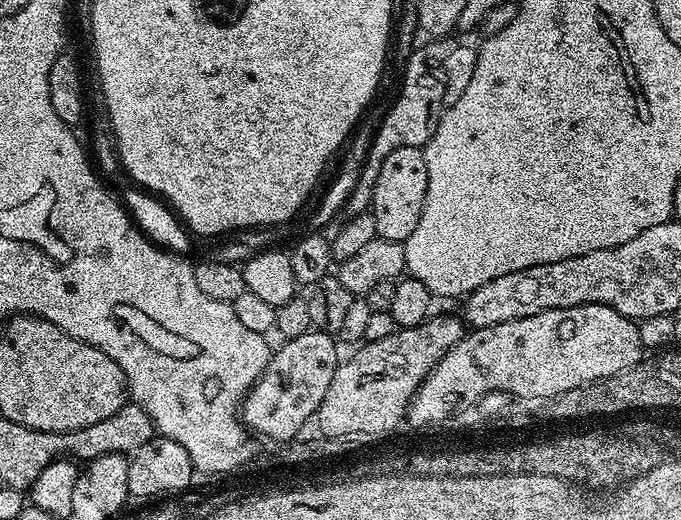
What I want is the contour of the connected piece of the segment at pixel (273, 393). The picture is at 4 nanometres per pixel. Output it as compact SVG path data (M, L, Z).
M310 331L306 334L298 334L298 338L285 340L273 351L266 370L260 375L260 379L253 384L248 395L244 397L244 403L240 410L240 419L249 433L257 432L272 442L287 442L297 439L304 431L304 423L315 417L322 406L322 398L326 398L326 390L330 390L330 382L334 378L334 370L339 366L342 353L336 349L338 340L333 333Z

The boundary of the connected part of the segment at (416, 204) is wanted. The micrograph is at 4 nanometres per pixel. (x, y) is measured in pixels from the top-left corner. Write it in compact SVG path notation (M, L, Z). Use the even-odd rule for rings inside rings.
M404 146L387 155L374 185L370 209L379 239L403 242L410 238L410 234L414 234L414 226L418 226L418 218L422 218L427 185L423 147Z

